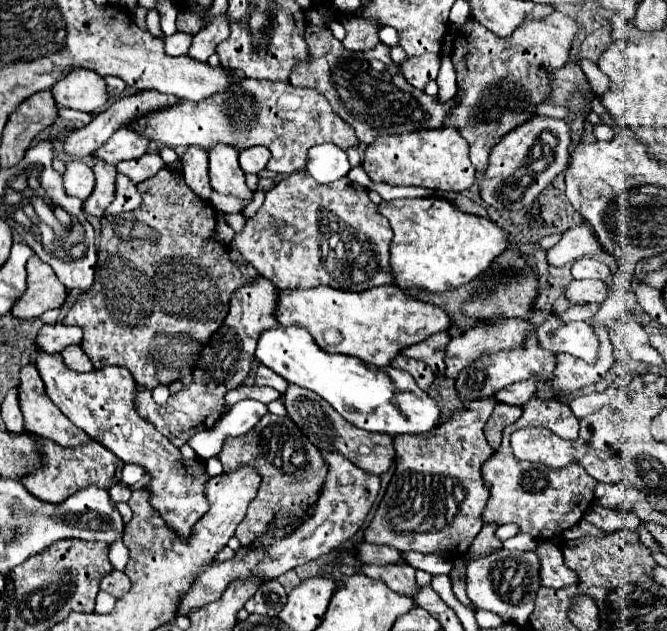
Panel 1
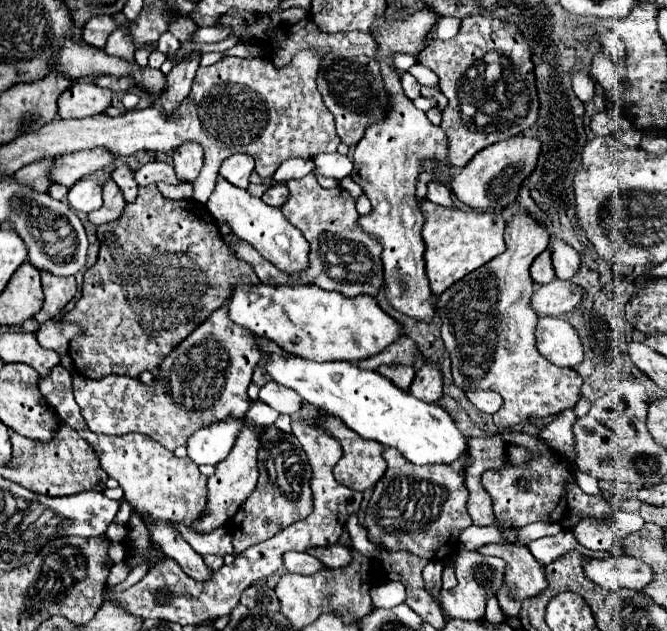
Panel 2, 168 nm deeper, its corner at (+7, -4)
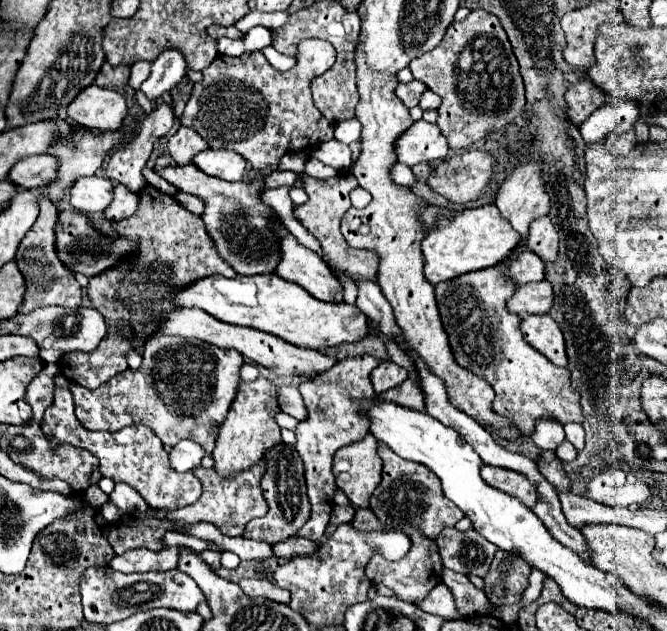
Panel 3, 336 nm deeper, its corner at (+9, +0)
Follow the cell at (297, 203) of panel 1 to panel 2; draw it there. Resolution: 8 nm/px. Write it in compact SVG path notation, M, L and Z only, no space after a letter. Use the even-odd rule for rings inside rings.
M307 174L305 178L299 180L289 180L289 198L281 206L281 212L285 218L295 224L301 234L307 238L311 244L311 266L301 274L301 276L287 276L281 270L277 270L271 262L267 262L251 244L235 238L225 238L227 246L235 252L237 258L243 258L255 268L255 274L263 284L315 284L323 290L333 290L339 292L347 298L353 296L377 296L379 288L383 286L383 264L381 264L381 246L369 238L357 224L357 210L355 210L355 200L351 194L339 186L335 188L321 188L315 180L313 174Z

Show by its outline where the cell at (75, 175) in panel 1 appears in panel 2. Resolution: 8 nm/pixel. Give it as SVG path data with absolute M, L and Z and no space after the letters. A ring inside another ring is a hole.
M81 178L69 188L67 202L75 212L89 214L91 210L97 210L103 206L101 186L91 178Z

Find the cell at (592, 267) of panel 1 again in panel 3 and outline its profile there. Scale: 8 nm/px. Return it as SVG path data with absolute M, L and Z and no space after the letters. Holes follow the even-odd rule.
M549 216L537 218L529 228L529 248L541 256L545 262L555 262L559 258L559 234L551 224Z

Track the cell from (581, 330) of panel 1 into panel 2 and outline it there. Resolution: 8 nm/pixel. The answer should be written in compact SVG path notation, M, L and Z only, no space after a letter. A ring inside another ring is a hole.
M541 316L535 330L537 350L555 366L575 368L583 360L583 346L573 326L561 318Z

